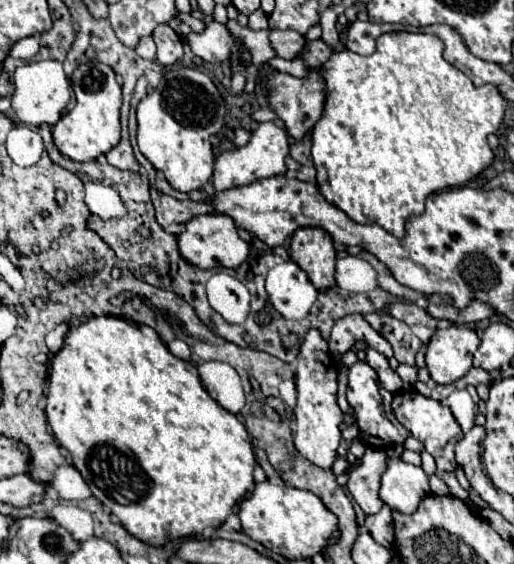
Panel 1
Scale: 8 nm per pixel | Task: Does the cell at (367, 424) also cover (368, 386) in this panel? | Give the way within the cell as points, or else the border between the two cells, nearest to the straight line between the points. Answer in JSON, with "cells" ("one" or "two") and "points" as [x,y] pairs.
{"cells":"one","points":[[367,405]]}

